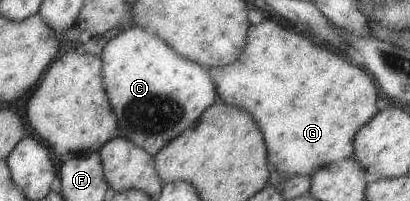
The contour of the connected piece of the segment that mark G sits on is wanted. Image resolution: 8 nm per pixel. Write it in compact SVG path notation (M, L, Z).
M264 20L259 24L251 25L247 29L247 34L245 46L240 57L227 66L211 67L208 69L208 73L214 82L216 93L219 96L218 100L223 101L227 105L246 110L256 120L256 123L261 129L261 134L265 139L270 166L284 177L291 175L312 177L315 171L322 169L324 166L353 158L353 141L356 132L378 113L377 104L375 102L377 102L379 92L377 92L377 82L374 80L374 77L367 73L366 69L359 63L356 64L351 60L345 60L342 53L333 52L333 50L329 50L329 48L321 48L321 46L313 44L311 40L307 40L308 38L303 38L303 36L297 34L295 30L287 30L287 28L283 28L283 26L280 26L277 22L273 22L273 20Z

